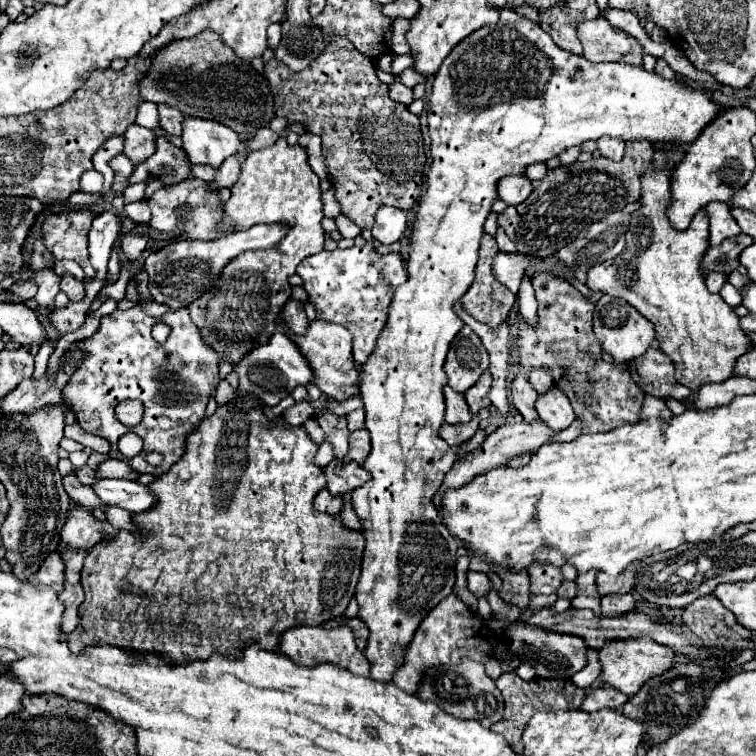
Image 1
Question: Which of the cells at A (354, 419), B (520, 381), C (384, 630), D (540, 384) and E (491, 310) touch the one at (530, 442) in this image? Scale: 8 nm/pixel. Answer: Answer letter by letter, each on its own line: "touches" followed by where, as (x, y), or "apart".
A: apart
B: touches (531, 421)
C: touches (446, 473)
D: apart
E: apart

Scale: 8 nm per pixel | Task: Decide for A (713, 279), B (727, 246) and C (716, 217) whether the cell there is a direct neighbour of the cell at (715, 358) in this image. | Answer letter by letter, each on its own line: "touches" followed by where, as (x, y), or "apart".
A: touches (707, 286)
B: touches (703, 260)
C: touches (708, 226)

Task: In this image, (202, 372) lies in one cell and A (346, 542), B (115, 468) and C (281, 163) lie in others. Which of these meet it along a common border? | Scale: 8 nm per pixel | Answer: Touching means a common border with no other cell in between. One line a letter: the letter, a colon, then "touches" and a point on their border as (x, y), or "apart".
A: touches (183, 448)
B: touches (127, 464)
C: touches (200, 333)

